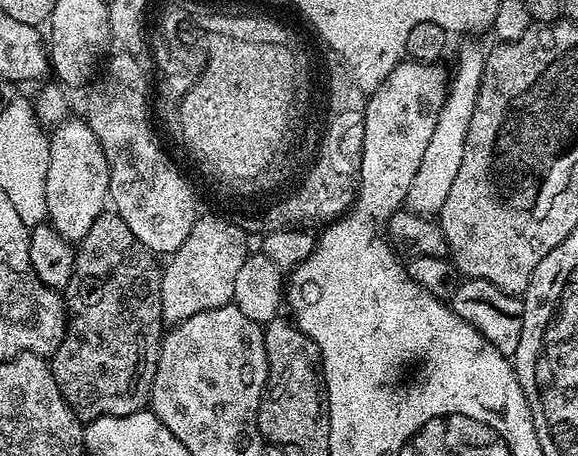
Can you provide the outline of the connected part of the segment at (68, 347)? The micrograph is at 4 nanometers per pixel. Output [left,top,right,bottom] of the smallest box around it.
[51,212,161,420]

